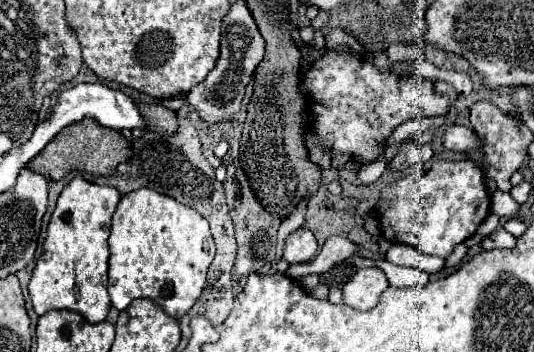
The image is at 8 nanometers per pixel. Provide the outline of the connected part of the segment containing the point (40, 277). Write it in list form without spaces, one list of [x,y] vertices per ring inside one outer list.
[[[74,177],[58,197],[56,209],[48,223],[44,251],[36,261],[28,293],[38,315],[52,309],[70,309],[80,313],[90,323],[106,319],[110,297],[106,291],[108,269],[108,235],[110,219],[120,193],[114,187],[96,185],[84,177]]]

